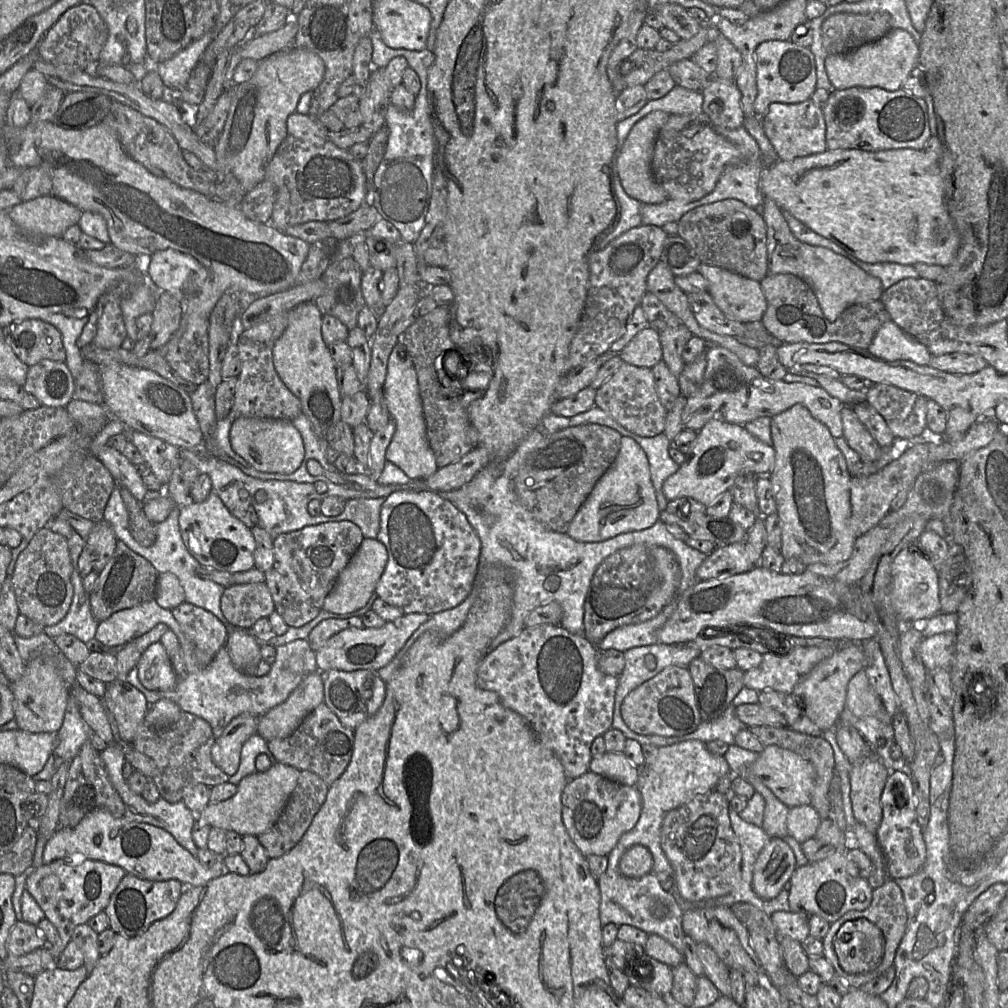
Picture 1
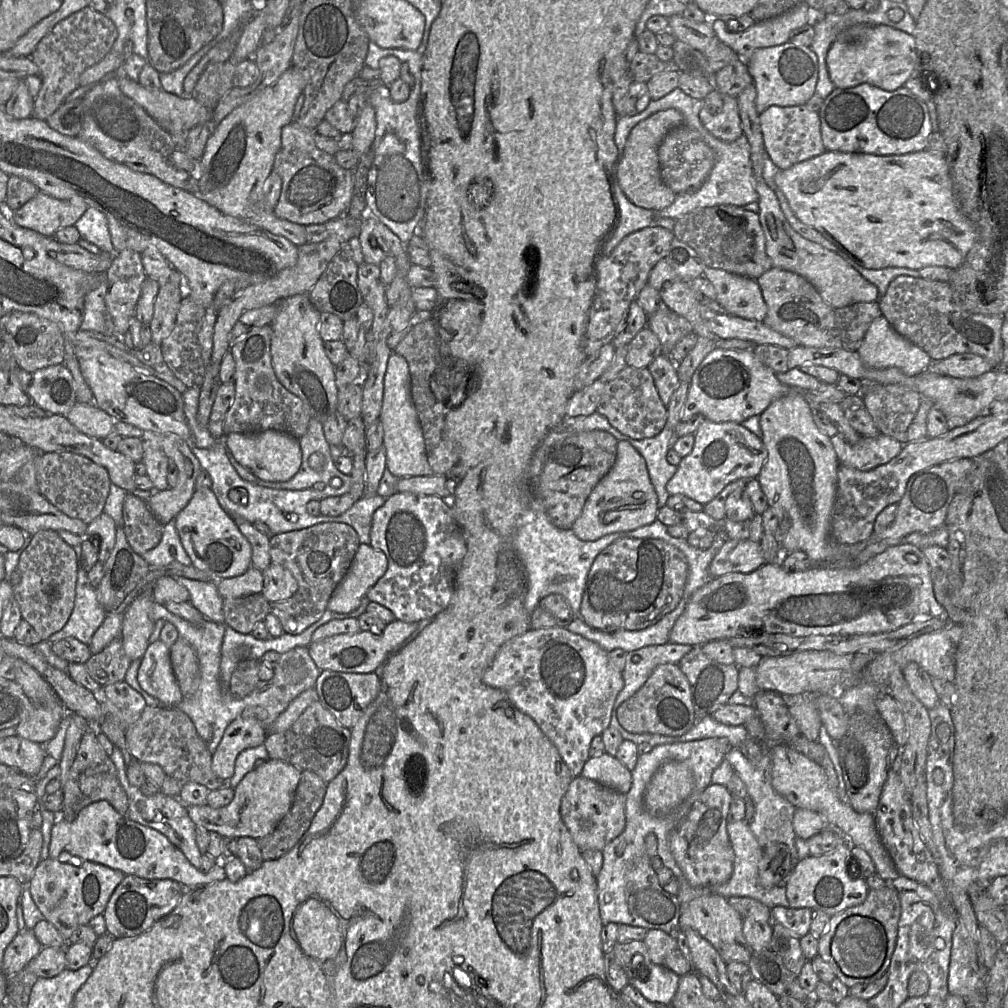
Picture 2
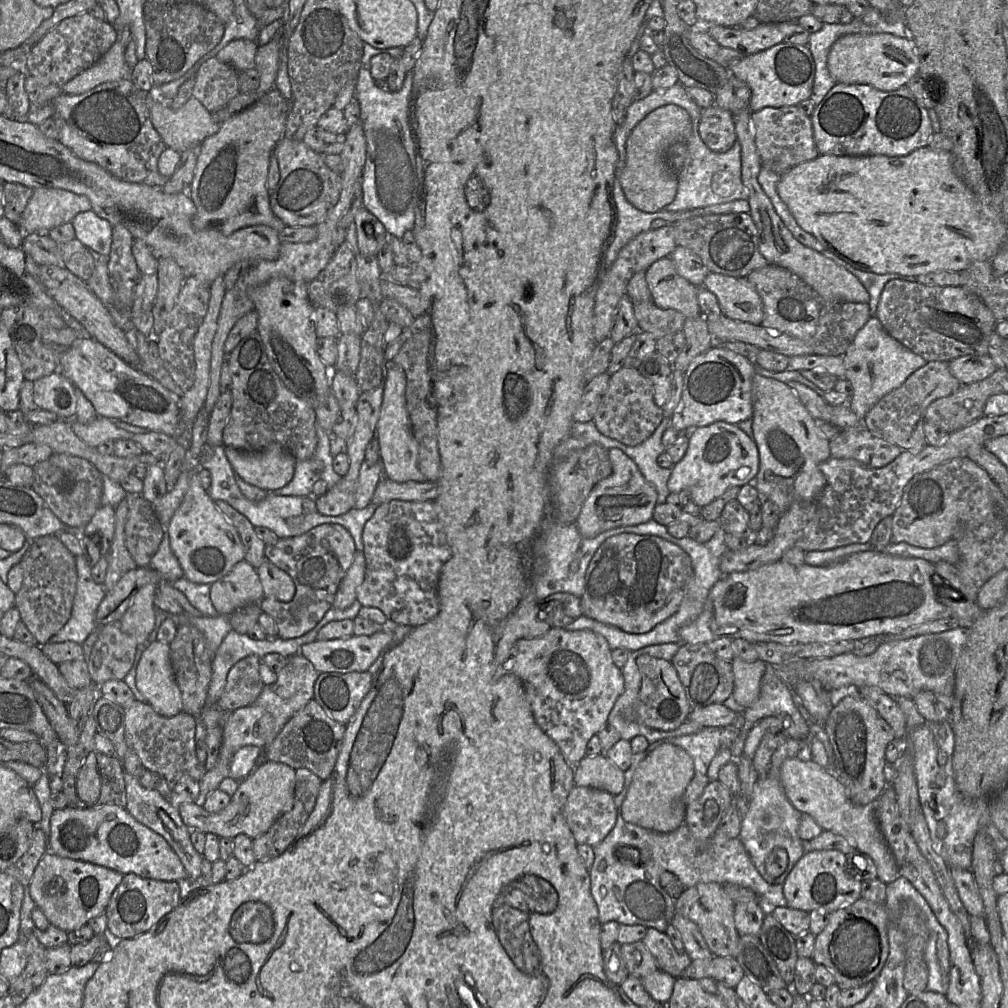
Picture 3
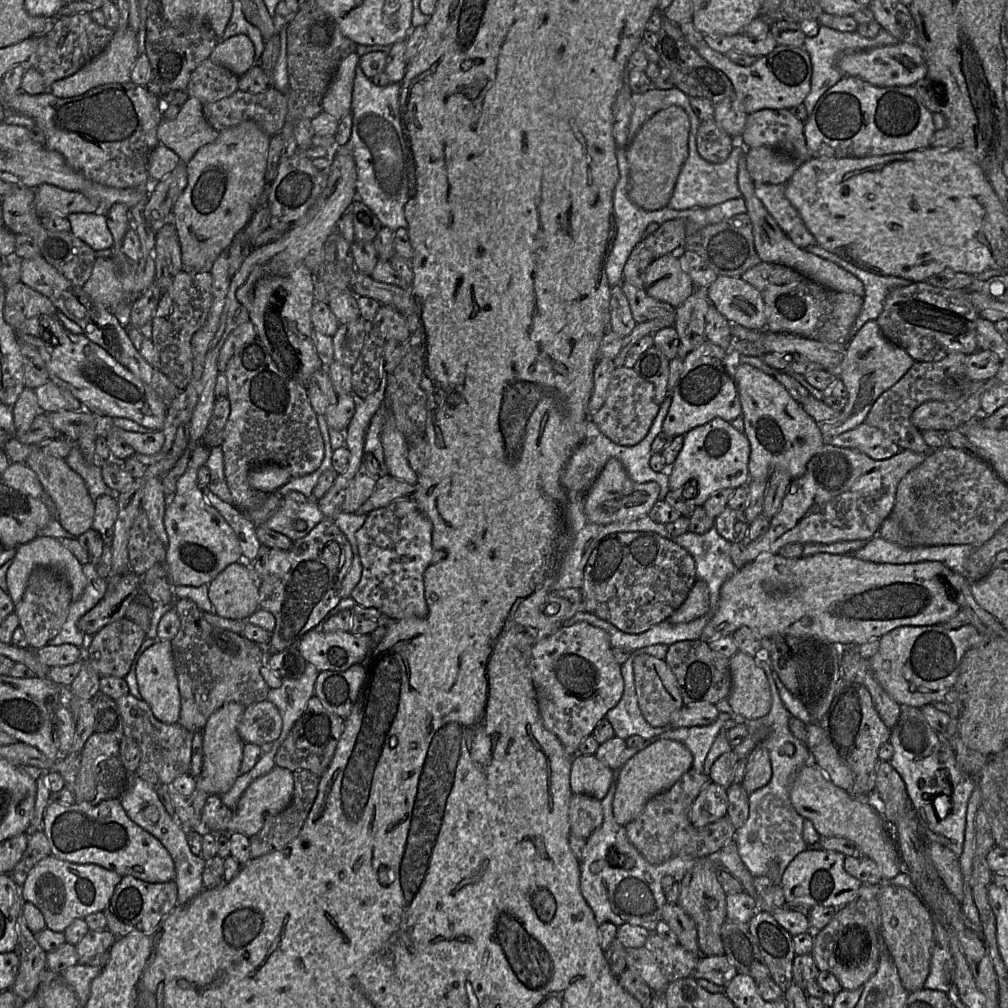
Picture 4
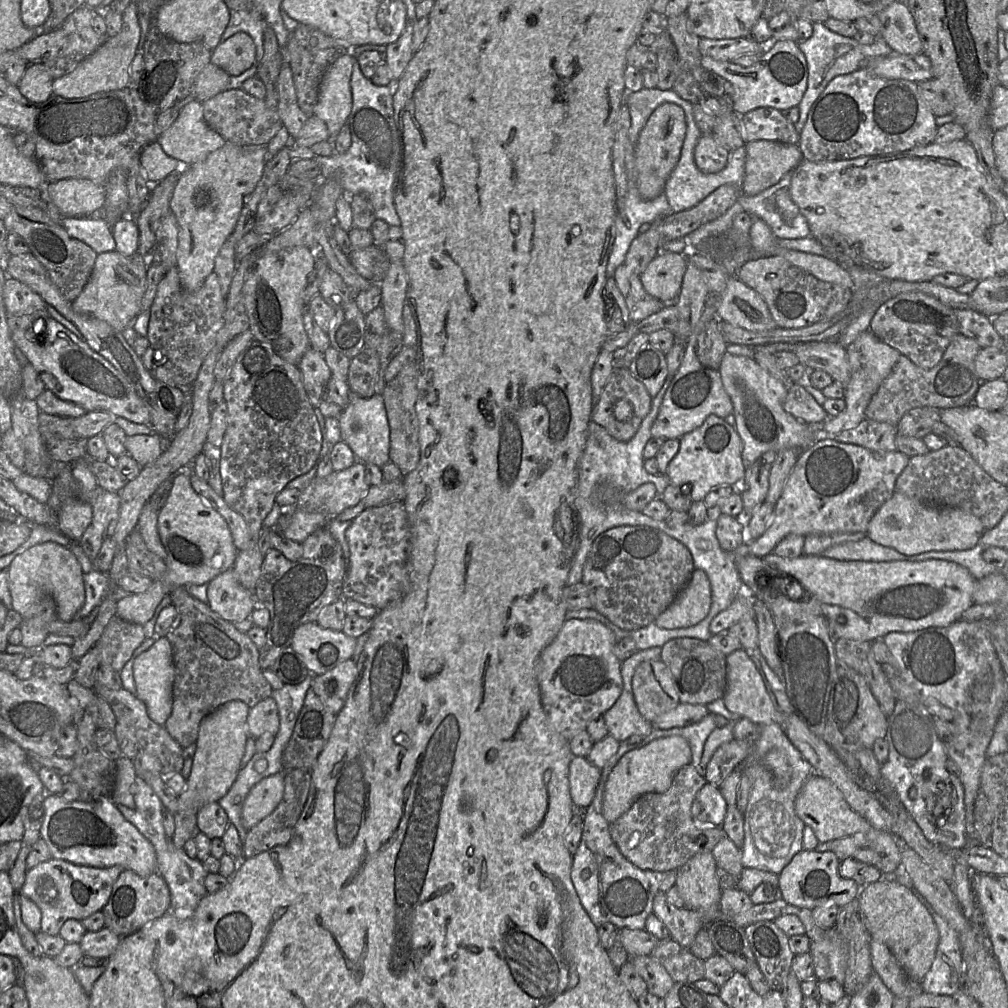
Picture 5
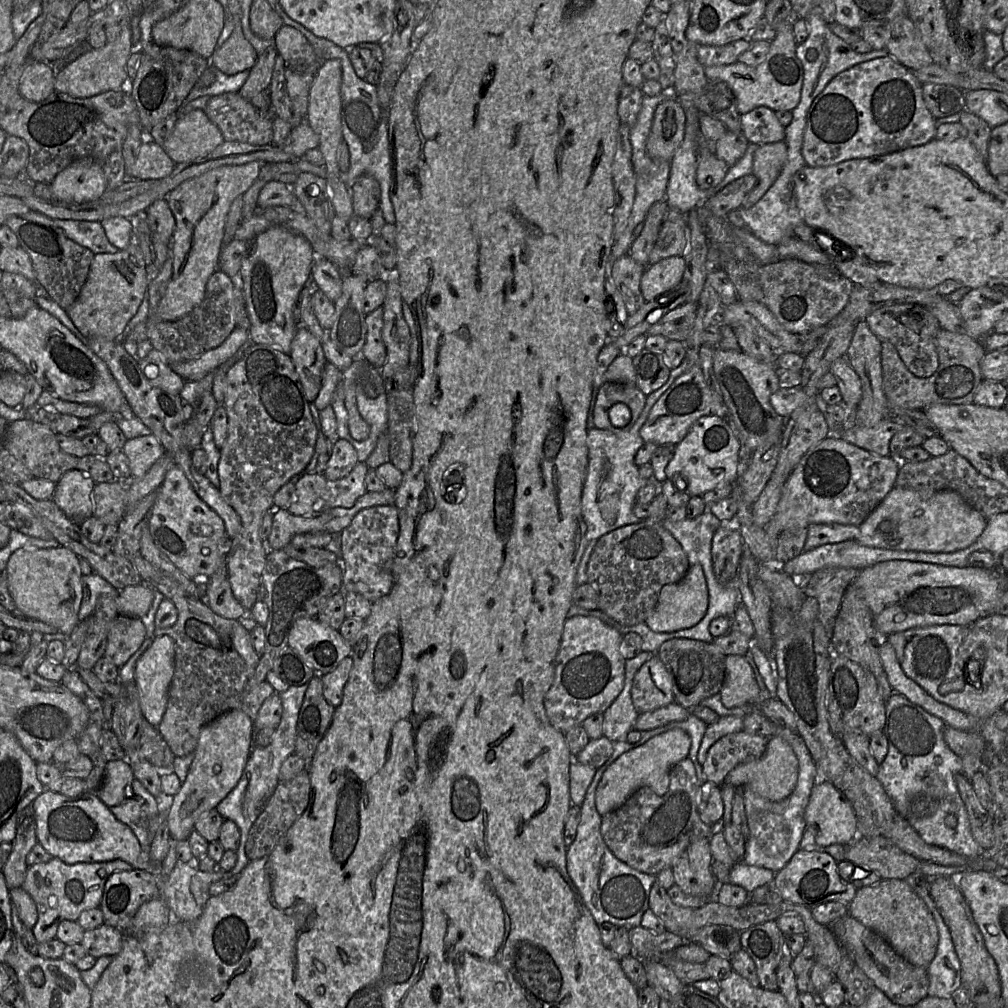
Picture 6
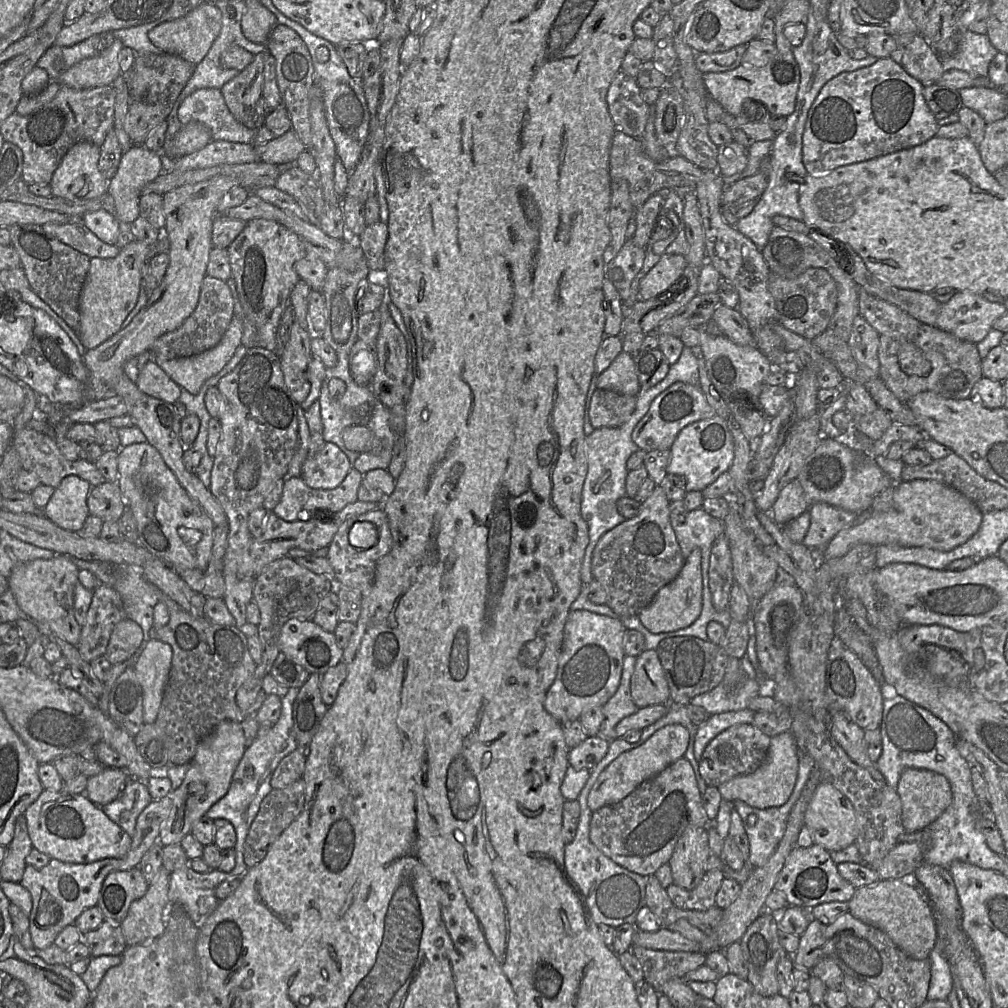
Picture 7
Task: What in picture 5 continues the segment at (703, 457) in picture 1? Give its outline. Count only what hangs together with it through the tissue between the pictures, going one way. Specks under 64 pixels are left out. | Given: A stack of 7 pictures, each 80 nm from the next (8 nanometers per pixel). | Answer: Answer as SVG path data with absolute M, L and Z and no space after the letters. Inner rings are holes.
M709 415L696 429L680 438L677 454L670 461L666 475L670 483L680 489L688 485L688 495L693 501L703 501L713 488L733 486L739 488L745 477L746 465L742 459L743 443L734 426L716 415Z

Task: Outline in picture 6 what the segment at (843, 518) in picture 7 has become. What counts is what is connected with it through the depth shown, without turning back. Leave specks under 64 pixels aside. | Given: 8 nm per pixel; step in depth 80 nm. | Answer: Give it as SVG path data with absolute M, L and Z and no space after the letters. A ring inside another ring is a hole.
M811 524L807 528L807 537L804 550L811 550L816 547L838 543L846 540L856 539L859 535L859 526L844 524Z

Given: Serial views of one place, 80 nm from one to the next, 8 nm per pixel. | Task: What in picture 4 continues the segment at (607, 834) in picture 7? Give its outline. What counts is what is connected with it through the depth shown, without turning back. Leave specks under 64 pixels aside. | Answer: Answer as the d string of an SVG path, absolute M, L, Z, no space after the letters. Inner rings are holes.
M691 768L669 790L652 797L642 812L625 826L629 841L647 862L660 864L679 855L705 857L717 853L734 839L736 829L728 816L703 828L694 827L689 820L693 802L709 781L707 775Z

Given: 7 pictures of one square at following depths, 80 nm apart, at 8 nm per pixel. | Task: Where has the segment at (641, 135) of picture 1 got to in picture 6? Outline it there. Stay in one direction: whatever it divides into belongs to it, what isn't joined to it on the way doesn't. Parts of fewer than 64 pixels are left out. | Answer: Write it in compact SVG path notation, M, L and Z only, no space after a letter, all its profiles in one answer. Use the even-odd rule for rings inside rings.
M670 98L655 109L646 141L647 154L655 159L671 161L685 134L685 112L679 101Z

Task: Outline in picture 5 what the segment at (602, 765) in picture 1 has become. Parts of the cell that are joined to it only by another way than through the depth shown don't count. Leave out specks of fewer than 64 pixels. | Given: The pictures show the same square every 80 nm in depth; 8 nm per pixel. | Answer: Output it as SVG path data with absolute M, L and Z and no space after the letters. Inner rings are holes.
M574 756L569 765L569 790L574 806L584 811L593 801L601 769L585 757Z

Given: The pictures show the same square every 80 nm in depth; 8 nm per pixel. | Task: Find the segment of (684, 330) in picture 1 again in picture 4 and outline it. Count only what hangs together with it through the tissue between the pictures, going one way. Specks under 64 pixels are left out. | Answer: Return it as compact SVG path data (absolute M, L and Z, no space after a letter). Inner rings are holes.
M622 281L621 288L627 297L631 313L636 323L654 319L673 321L676 319L676 308L651 297L644 288L637 288Z

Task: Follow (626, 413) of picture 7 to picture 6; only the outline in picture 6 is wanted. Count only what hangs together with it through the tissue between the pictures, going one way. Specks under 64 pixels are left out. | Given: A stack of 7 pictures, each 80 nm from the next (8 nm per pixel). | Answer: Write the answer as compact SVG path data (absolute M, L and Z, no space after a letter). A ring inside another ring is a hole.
M605 381L596 396L593 413L594 426L613 432L629 429L641 414L646 397L647 395L641 392L636 385ZM616 403L624 403L631 410L631 420L624 427L615 427L609 418L609 409Z

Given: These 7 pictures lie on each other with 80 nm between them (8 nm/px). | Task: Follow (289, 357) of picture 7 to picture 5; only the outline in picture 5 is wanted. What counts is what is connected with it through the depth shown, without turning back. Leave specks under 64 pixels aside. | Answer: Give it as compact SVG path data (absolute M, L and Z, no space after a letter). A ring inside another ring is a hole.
M313 348L308 349L297 367L301 373L304 389L311 405L318 408L324 399L327 384L332 376L323 353Z

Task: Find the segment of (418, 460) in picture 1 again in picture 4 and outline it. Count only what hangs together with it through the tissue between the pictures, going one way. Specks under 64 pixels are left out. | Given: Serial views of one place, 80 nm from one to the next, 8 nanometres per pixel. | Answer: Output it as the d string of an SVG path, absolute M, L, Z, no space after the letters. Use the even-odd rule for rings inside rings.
M389 411L381 432L381 443L389 475L409 484L416 484L418 474L408 463L405 438L396 427L395 419Z

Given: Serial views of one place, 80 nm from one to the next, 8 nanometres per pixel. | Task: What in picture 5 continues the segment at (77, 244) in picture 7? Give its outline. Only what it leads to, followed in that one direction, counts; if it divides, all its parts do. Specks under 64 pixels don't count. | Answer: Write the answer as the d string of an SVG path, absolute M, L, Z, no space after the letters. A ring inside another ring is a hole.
M63 217L61 225L71 237L83 241L97 254L116 250L111 223L104 217Z

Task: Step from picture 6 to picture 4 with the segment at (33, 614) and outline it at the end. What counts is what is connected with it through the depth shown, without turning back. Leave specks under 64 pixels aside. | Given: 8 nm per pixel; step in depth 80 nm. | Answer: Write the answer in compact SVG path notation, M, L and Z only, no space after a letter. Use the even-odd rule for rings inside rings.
M37 536L33 540L17 546L17 553L6 574L9 595L15 605L22 599L28 578L37 566L53 567L65 577L71 589L72 602L76 602L82 596L87 584L82 564L57 538Z

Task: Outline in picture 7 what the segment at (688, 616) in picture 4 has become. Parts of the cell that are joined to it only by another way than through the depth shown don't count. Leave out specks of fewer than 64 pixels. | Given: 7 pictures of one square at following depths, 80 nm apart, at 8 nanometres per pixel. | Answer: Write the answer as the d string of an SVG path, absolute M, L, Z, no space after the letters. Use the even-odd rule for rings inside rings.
M695 548L685 559L676 578L657 592L649 605L639 612L638 618L644 627L653 634L687 628L697 620L701 613L702 588L701 551L699 548Z

